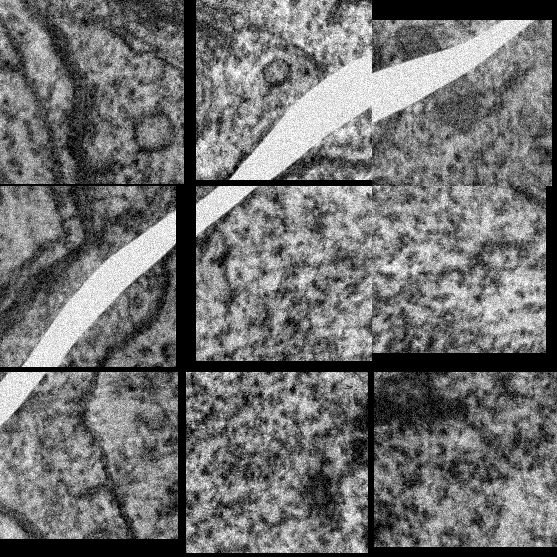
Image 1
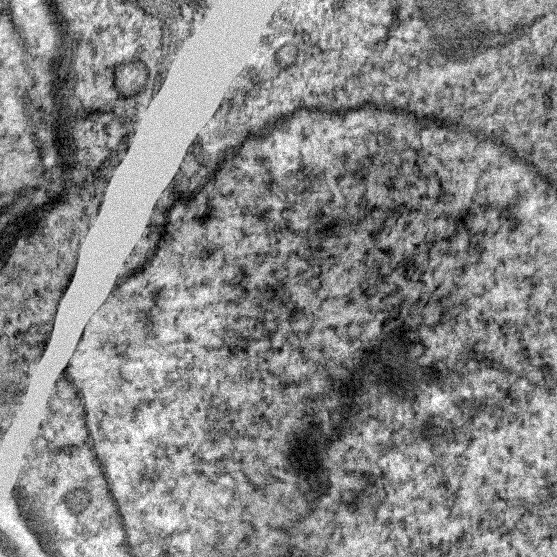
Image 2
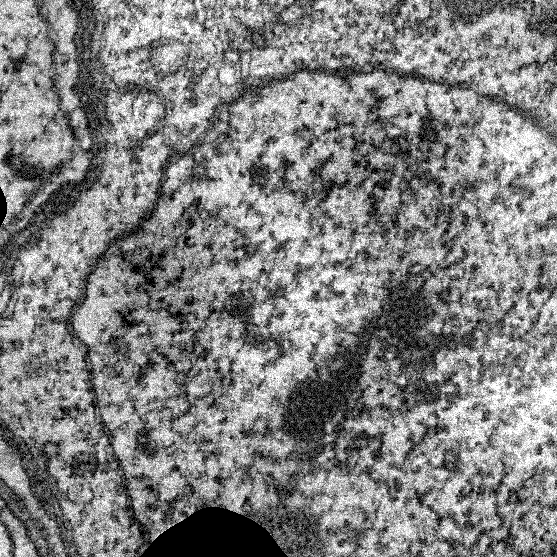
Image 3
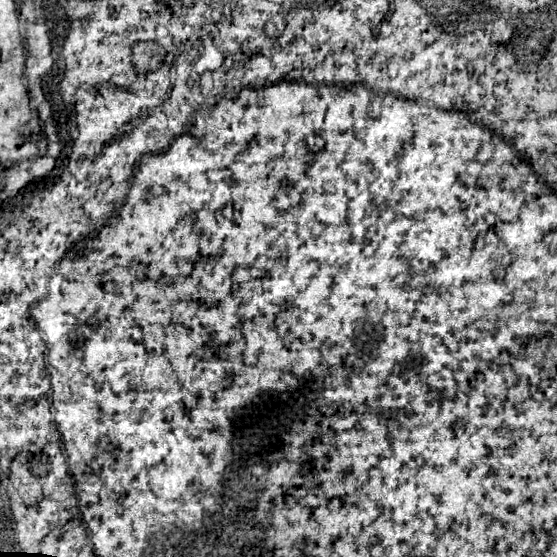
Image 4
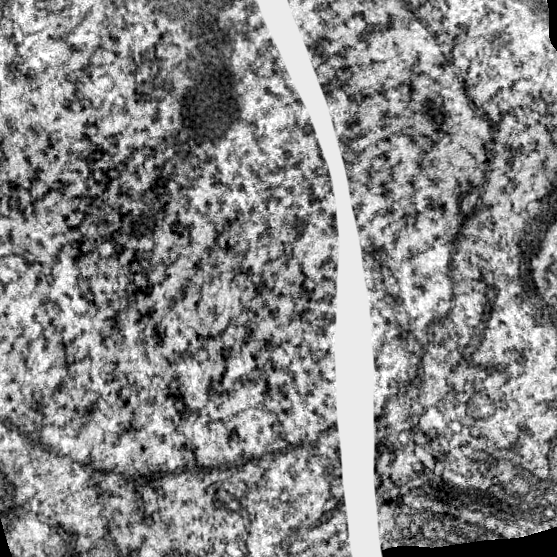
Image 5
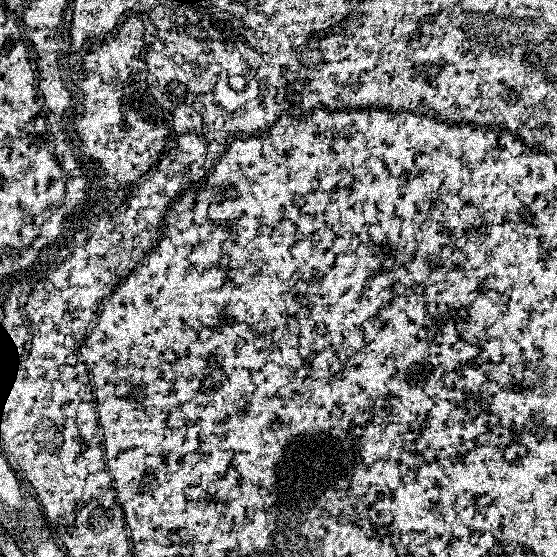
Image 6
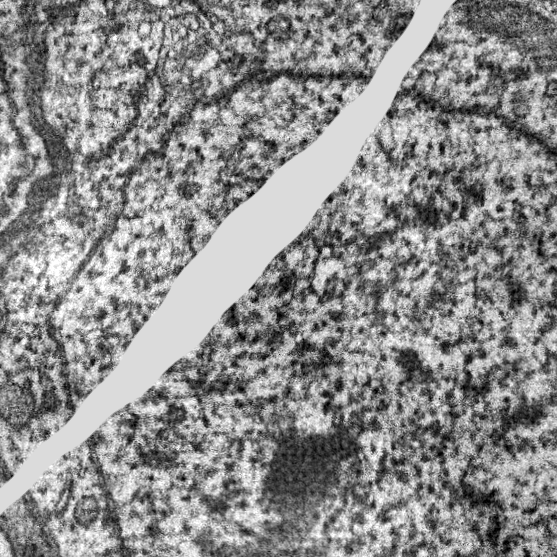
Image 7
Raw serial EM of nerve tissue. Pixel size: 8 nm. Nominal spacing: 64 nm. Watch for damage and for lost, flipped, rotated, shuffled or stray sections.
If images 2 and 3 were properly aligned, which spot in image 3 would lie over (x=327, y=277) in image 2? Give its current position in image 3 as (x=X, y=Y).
(x=329, y=239)

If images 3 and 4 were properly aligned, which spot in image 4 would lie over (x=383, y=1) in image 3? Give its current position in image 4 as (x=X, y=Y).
(x=364, y=20)

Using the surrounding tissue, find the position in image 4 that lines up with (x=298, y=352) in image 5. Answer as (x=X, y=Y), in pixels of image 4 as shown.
(x=265, y=164)

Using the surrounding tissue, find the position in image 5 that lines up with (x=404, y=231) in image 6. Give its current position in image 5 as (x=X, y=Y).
(x=195, y=355)

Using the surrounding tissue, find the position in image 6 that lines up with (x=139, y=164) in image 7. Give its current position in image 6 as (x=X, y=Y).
(x=177, y=195)

